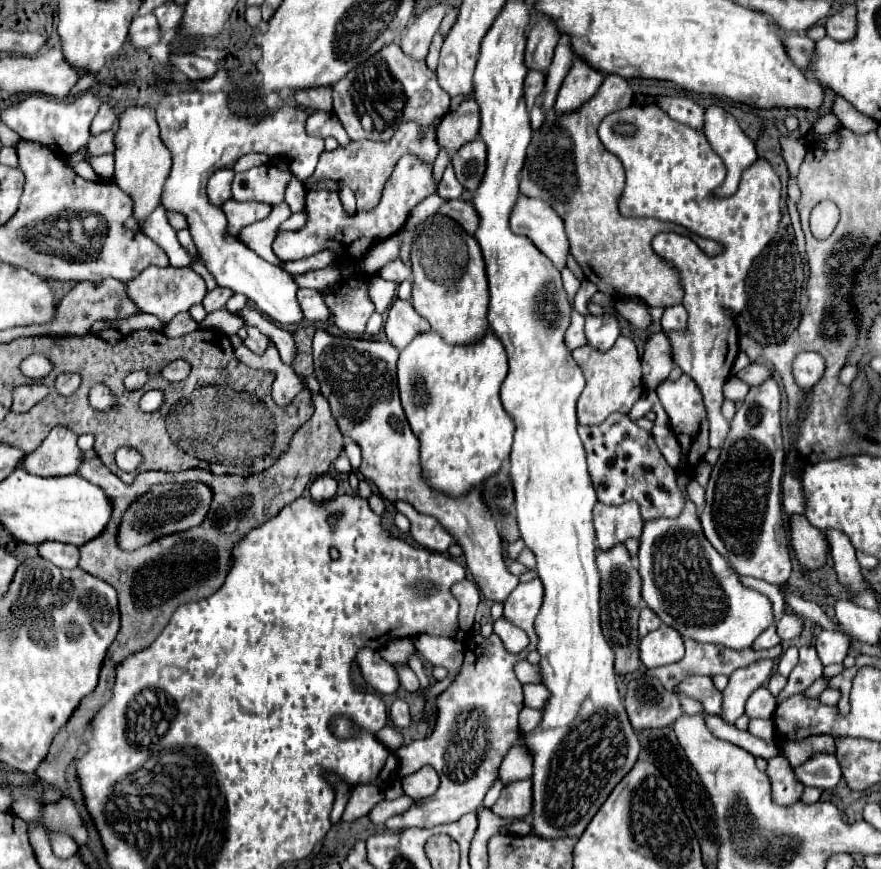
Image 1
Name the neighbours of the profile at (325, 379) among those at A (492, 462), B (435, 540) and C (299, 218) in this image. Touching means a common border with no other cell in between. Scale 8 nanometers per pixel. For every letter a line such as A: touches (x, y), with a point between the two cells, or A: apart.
A: touches (419, 442)
B: touches (430, 516)
C: apart

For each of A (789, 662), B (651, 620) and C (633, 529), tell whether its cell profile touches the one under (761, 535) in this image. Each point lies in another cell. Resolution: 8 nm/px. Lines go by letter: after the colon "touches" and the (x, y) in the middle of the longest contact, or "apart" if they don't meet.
A: apart
B: apart
C: apart

